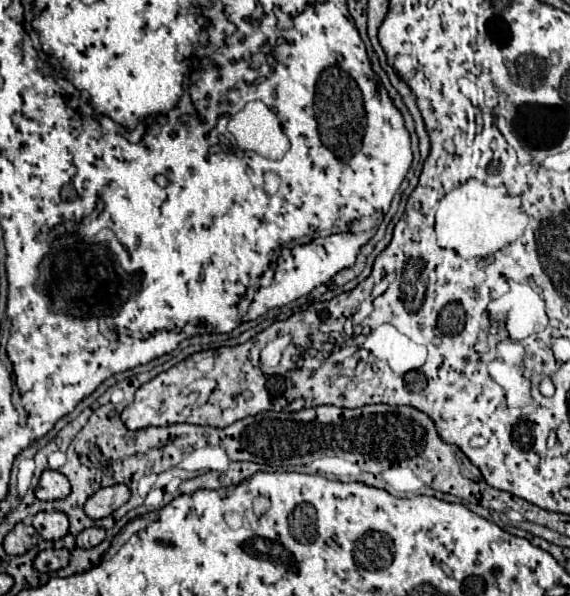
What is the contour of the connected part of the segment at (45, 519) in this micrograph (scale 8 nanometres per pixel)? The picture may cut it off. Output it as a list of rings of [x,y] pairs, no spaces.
[[[61,511],[39,513],[33,517],[33,527],[45,541],[59,541],[69,531],[69,519]]]

